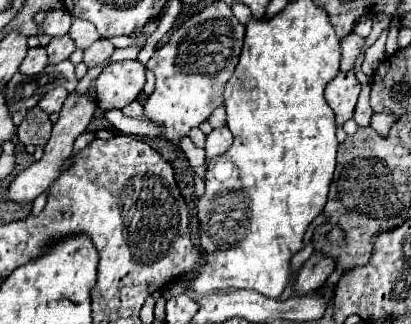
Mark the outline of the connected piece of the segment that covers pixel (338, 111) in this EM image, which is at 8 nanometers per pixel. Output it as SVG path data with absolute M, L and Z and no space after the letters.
M339 71L335 79L331 79L331 83L325 87L325 99L335 111L337 125L343 125L347 119L351 119L359 91L361 85L353 71Z

